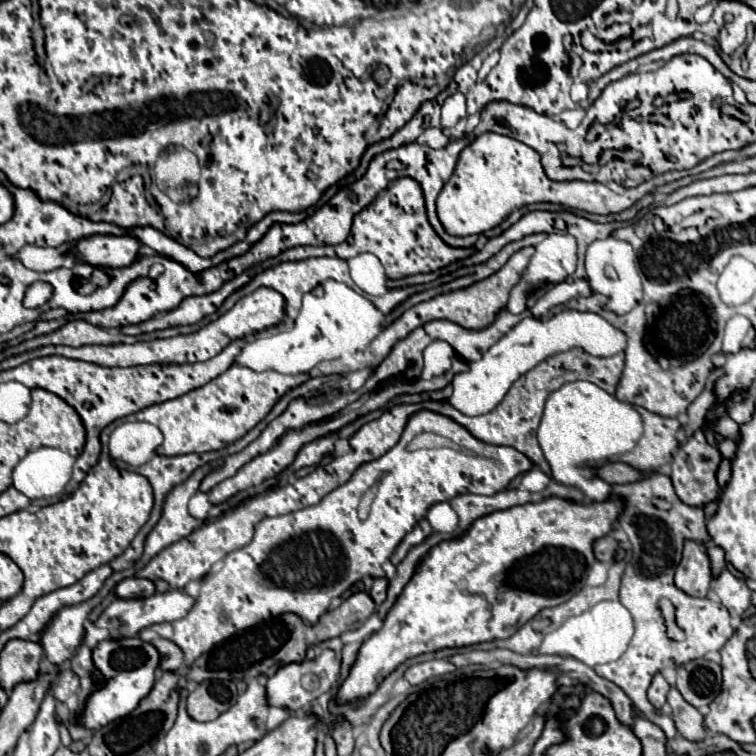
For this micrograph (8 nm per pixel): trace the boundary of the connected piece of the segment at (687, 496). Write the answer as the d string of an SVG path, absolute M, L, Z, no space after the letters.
M700 428L692 438L688 438L674 454L674 460L672 460L672 472L670 472L670 480L674 484L674 490L678 494L678 498L688 504L688 506L694 506L694 508L702 508L704 504L708 502L714 502L720 498L720 486L716 482L716 470L718 470L718 464L722 462L722 454L712 448L708 442L706 442L706 436L704 436L704 430Z

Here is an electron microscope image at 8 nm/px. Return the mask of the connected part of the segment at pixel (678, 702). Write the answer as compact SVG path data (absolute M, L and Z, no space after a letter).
M674 686L668 692L668 704L672 706L672 718L676 722L678 732L690 742L702 742L706 738L706 730L702 726L704 718L694 706L684 702L682 694Z

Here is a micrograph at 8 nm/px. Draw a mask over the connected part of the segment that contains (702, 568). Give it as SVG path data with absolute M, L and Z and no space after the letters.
M686 540L682 560L676 568L674 584L688 596L704 598L710 588L710 582L712 582L712 572L704 548L698 542Z

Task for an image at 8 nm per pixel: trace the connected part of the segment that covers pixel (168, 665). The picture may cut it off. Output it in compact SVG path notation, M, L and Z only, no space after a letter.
M154 638L152 646L156 646L160 654L160 668L166 672L176 672L176 666L180 666L184 658L182 650L174 642L164 640L164 638Z

